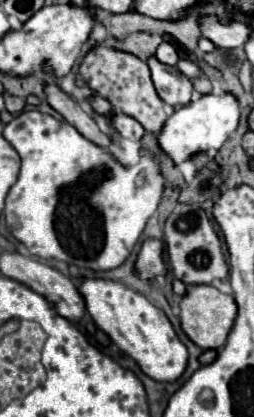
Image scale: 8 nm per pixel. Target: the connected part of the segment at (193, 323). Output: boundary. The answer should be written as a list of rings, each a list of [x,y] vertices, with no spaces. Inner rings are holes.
[[[192,286],[188,288],[188,294],[180,302],[180,320],[182,330],[188,334],[192,342],[196,342],[202,350],[218,350],[228,340],[228,334],[234,326],[234,316],[238,314],[238,306],[234,302],[234,296],[222,294],[214,286]],[[228,316],[228,318],[222,318]]]

